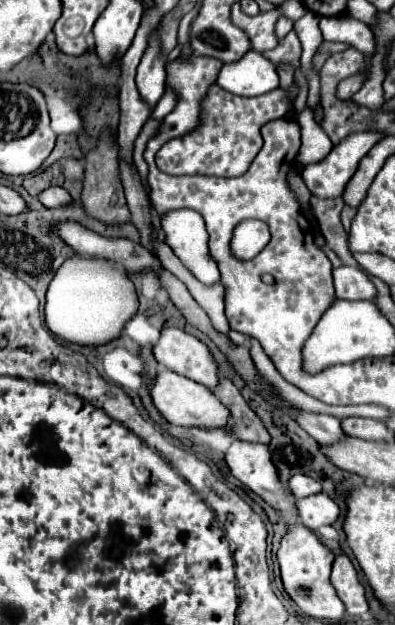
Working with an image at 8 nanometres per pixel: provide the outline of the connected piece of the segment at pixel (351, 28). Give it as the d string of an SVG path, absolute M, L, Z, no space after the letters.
M351 16L323 18L319 22L319 28L325 40L343 40L345 44L351 44L355 48L363 48L365 54L371 54L371 50L375 50L373 32L369 30L369 26Z

